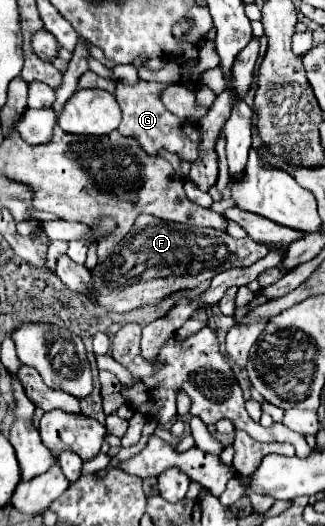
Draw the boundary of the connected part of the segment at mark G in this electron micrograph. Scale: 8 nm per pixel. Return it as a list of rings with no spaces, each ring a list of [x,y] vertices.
[[[138,81],[134,85],[118,83],[116,101],[122,109],[122,123],[120,123],[118,131],[124,137],[134,137],[138,141],[138,145],[152,157],[156,157],[160,149],[166,149],[166,151],[178,155],[182,161],[194,163],[200,157],[200,153],[198,153],[200,143],[202,143],[200,129],[196,123],[182,121],[164,107],[160,97],[168,85],[170,83],[154,83],[154,81]]]

